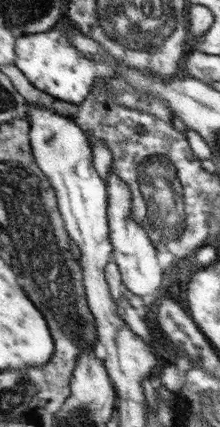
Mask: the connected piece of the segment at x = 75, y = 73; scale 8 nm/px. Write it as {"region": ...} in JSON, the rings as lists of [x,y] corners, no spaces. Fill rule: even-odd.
{"region":[[[50,30],[44,34],[36,33],[23,36],[18,42],[18,66],[34,83],[35,88],[53,97],[74,104],[86,102],[92,94],[98,78],[116,77],[117,70],[108,62],[98,62],[88,58],[63,30]]]}

